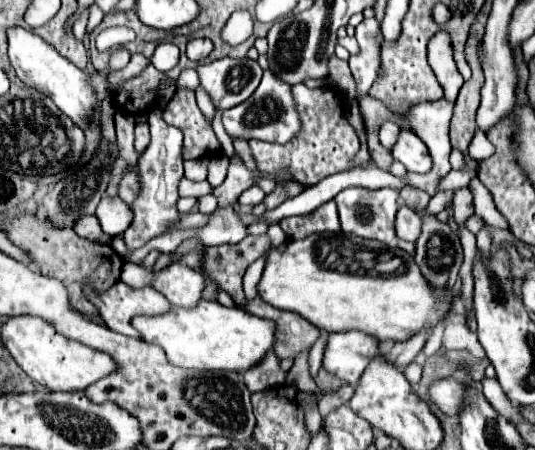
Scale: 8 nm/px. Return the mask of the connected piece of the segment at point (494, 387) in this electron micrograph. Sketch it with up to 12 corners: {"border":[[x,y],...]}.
{"border":[[496,378],[482,380],[486,400],[504,416],[518,410],[506,400]]}

